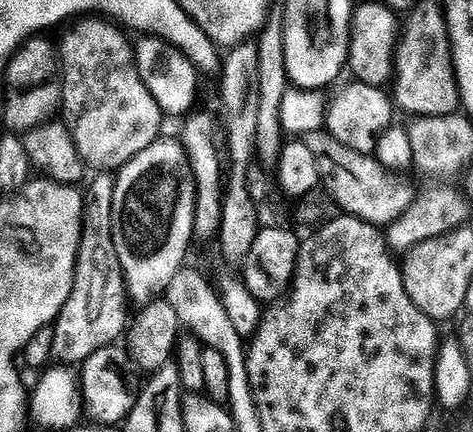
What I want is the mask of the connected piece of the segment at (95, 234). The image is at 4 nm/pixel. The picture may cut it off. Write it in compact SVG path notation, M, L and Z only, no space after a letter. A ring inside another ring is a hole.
M102 171L85 190L82 211L82 245L78 249L78 269L74 290L58 313L52 328L53 360L62 367L78 367L105 345L113 345L127 332L128 290L122 276L120 259L114 246L114 177ZM102 191L102 193L100 193ZM108 191L108 193L106 193ZM108 199L108 201L106 201Z

